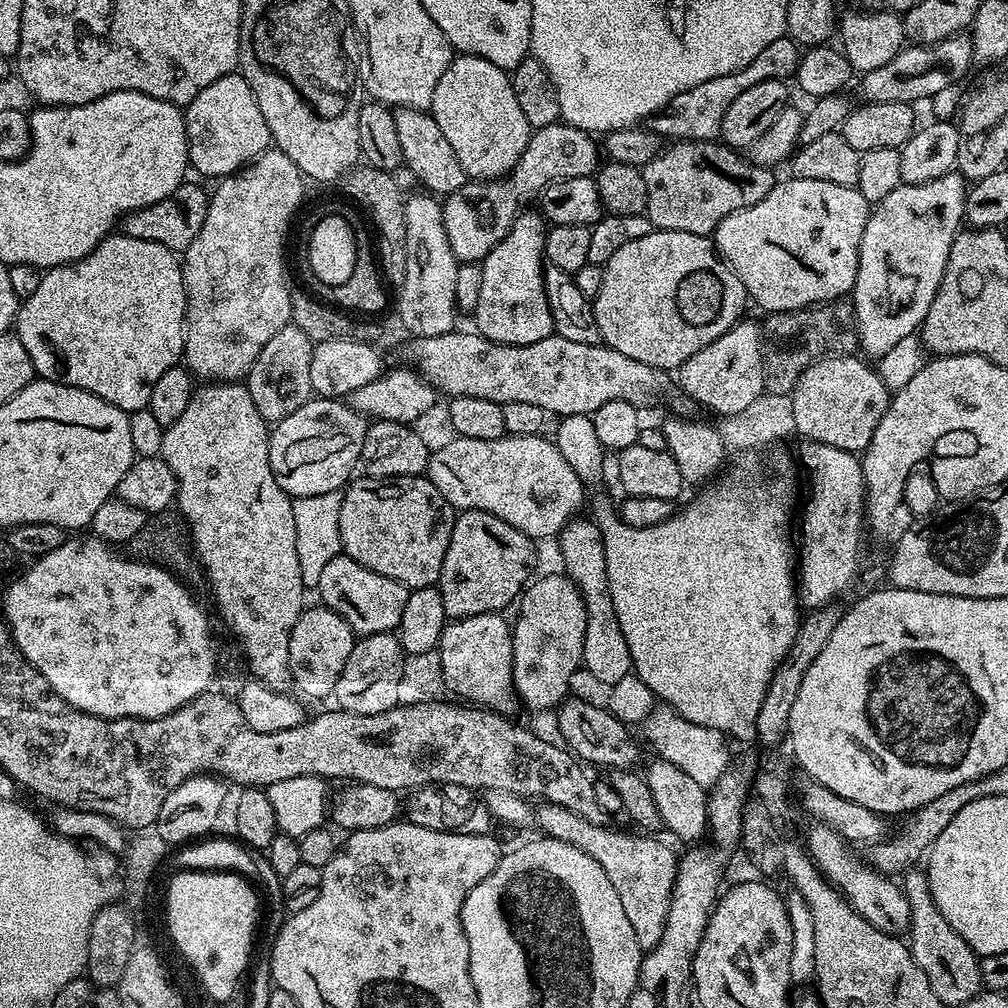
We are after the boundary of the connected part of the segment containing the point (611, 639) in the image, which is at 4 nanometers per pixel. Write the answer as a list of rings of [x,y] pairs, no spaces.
[[[591,519],[571,520],[560,531],[560,560],[564,563],[563,571],[575,582],[584,599],[588,611],[586,618],[586,638],[584,639],[583,671],[588,671],[598,683],[611,686],[633,671],[630,658],[630,646],[622,638],[622,626],[618,626],[618,614],[610,598],[610,586],[606,578],[606,550],[604,534],[599,532]]]

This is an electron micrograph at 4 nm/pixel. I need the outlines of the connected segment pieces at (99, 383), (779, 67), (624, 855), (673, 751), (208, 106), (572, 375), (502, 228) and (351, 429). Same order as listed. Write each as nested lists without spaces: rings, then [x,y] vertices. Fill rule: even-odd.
[[[110,234],[86,258],[75,260],[73,264],[47,269],[41,275],[38,290],[34,290],[34,294],[30,294],[30,298],[26,298],[21,303],[20,310],[16,314],[14,334],[22,342],[22,346],[26,346],[26,354],[30,354],[30,362],[39,379],[53,380],[59,384],[81,388],[131,414],[147,409],[150,390],[154,390],[154,382],[158,382],[158,378],[162,378],[166,370],[175,368],[181,363],[184,355],[184,319],[187,309],[184,270],[181,257],[177,253],[171,252],[166,246],[158,246],[158,242],[146,242],[142,238],[130,238],[123,234]]]
[[[789,35],[774,38],[754,62],[742,66],[742,70],[734,70],[730,74],[722,74],[718,78],[710,78],[710,82],[702,82],[682,94],[678,94],[669,104],[651,117],[651,131],[672,142],[682,140],[716,140],[722,130],[722,118],[726,118],[726,110],[730,110],[730,102],[738,98],[750,86],[758,86],[758,82],[767,80],[783,80],[795,77],[796,67],[800,65],[802,52],[795,40]]]
[[[547,802],[541,803],[538,808],[538,826],[543,833],[555,838],[558,842],[570,842],[570,846],[578,846],[606,870],[606,878],[614,885],[618,898],[622,901],[622,910],[626,910],[626,918],[630,918],[630,927],[634,929],[634,938],[638,938],[638,946],[647,950],[658,946],[662,938],[662,930],[666,926],[666,914],[670,910],[672,901],[672,887],[676,881],[676,865],[678,863],[677,853],[672,853],[660,840],[652,840],[651,835],[636,834],[631,836],[628,832],[619,832],[616,828],[608,828],[604,824],[595,824],[582,814],[574,814],[572,810],[566,810],[566,806],[558,806]]]
[[[667,706],[655,707],[643,721],[642,728],[649,744],[655,750],[653,753],[659,759],[672,762],[706,790],[717,784],[718,778],[731,763],[729,741],[724,733],[714,730],[713,727],[698,726]]]
[[[233,74],[210,82],[198,98],[183,109],[186,138],[188,139],[188,163],[191,171],[204,176],[223,178],[231,176],[252,163],[257,156],[268,151],[272,135],[258,110],[254,90],[243,74]]]
[[[453,330],[446,334],[438,334],[434,338],[422,338],[421,336],[409,339],[404,348],[403,363],[407,367],[417,371],[427,384],[432,385],[437,393],[444,392],[448,398],[465,396],[466,398],[486,398],[491,402],[501,405],[510,402],[530,402],[533,406],[542,406],[546,414],[552,412],[556,418],[568,415],[584,415],[591,417],[598,406],[606,406],[606,402],[630,402],[637,406],[652,404],[660,400],[671,388],[674,388],[672,380],[663,368],[646,366],[646,362],[634,362],[634,358],[626,358],[626,354],[618,354],[618,350],[608,347],[601,342],[599,344],[587,344],[586,342],[570,342],[570,338],[562,338],[558,335],[542,338],[542,342],[530,342],[526,346],[517,344],[496,344],[493,340],[487,340],[475,330],[460,332]]]
[[[557,122],[532,133],[522,157],[512,170],[496,181],[466,182],[441,203],[443,226],[460,264],[482,262],[490,250],[509,233],[513,222],[554,182],[566,178],[592,176],[602,163],[602,148],[597,137],[574,126]]]
[[[323,398],[310,399],[302,406],[298,406],[294,414],[275,421],[268,437],[268,445],[270,446],[270,470],[274,470],[274,478],[278,486],[282,486],[282,490],[293,498],[326,494],[328,491],[343,489],[353,479],[352,471],[357,471],[362,454],[362,442],[366,442],[368,425],[369,421],[366,417],[358,414],[343,399]]]

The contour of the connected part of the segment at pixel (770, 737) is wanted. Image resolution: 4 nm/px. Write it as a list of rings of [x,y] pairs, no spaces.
[[[833,602],[824,608],[817,608],[809,611],[801,619],[800,629],[794,640],[794,646],[786,654],[776,667],[776,672],[772,676],[770,686],[766,690],[766,698],[762,698],[762,706],[756,712],[755,735],[760,735],[760,740],[764,744],[776,744],[783,741],[788,735],[788,723],[790,722],[790,709],[798,699],[798,689],[802,687],[802,678],[806,678],[806,670],[810,670],[810,665],[814,663],[814,658],[822,654],[826,647],[826,641],[830,639],[830,634],[834,634],[834,626],[843,618],[845,609],[839,608],[839,603]]]

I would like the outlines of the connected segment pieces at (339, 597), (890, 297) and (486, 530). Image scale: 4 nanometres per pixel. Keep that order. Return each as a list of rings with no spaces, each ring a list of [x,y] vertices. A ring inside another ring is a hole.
[[[339,554],[323,567],[318,593],[320,593],[319,603],[325,608],[334,610],[334,614],[338,614],[352,627],[357,637],[362,637],[383,632],[395,633],[399,629],[409,589],[403,584],[394,582],[394,578],[374,574],[374,570],[354,562],[346,555]]]
[[[953,170],[928,183],[900,185],[871,209],[859,244],[858,274],[855,275],[855,286],[850,293],[861,351],[864,350],[873,358],[882,357],[900,340],[913,335],[924,323],[934,294],[941,285],[950,246],[964,222],[967,189],[967,180],[960,172]]]
[[[480,509],[461,511],[456,517],[454,530],[450,534],[450,546],[446,546],[446,558],[442,562],[442,574],[438,581],[448,617],[452,620],[460,620],[464,616],[474,614],[503,613],[507,604],[515,605],[530,580],[528,567],[536,556],[532,546],[534,546],[533,541],[526,534],[503,521],[502,518],[495,517],[491,512],[483,512]]]

